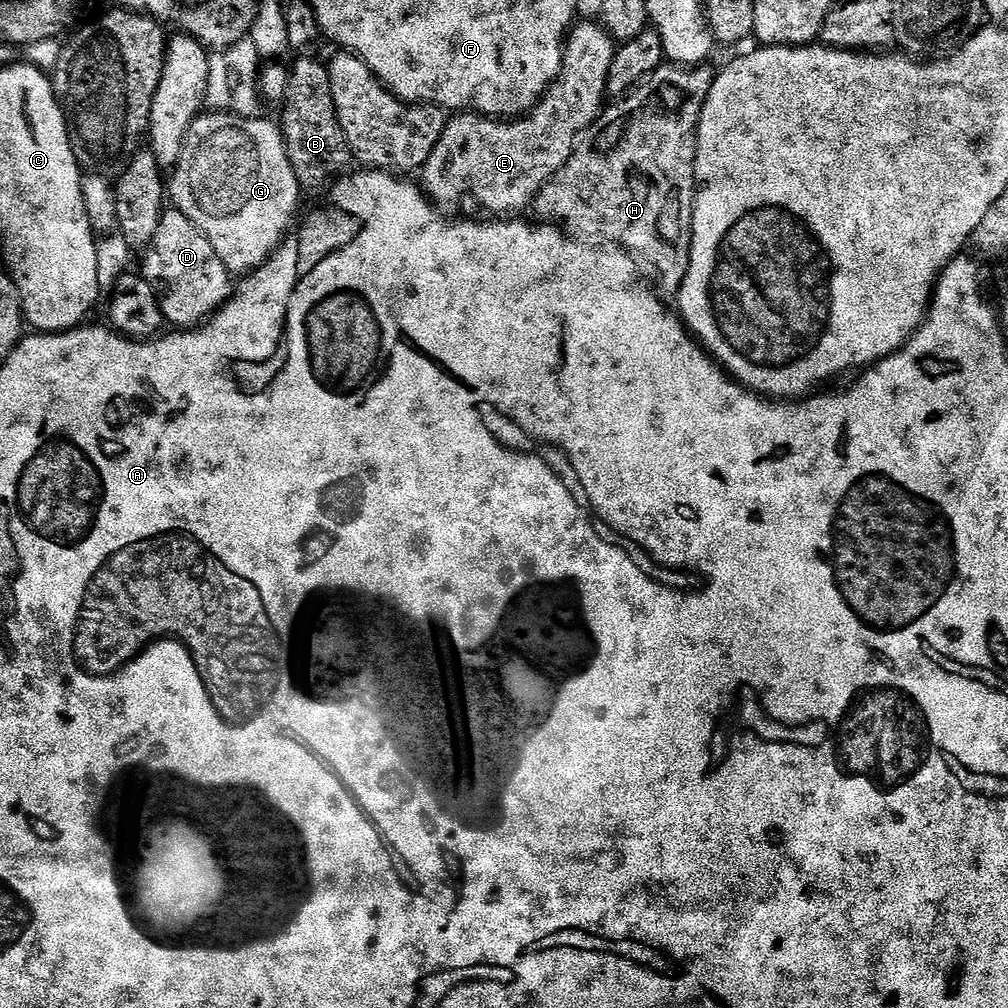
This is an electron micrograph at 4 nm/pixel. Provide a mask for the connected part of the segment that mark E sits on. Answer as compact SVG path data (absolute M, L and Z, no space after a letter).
M580 23L566 37L556 81L523 118L493 118L466 111L449 119L422 169L422 188L433 204L448 210L463 196L472 195L488 211L485 213L512 218L523 213L520 211L566 166L572 149L605 107L606 78L618 47L599 23Z

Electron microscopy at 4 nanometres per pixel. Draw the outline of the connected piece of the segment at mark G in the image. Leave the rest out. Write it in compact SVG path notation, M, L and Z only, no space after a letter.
M215 110L197 116L186 134L180 163L170 176L171 203L198 226L232 274L254 272L272 257L297 219L296 207L302 195L296 172L290 166L283 131L273 121L272 125L260 119Z

